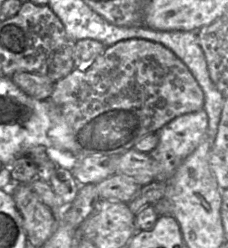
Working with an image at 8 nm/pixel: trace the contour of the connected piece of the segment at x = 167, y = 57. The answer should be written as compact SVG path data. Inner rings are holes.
M134 38L116 42L106 47L94 61L83 67L74 68L66 77L54 83L54 89L49 101L55 106L61 116L65 119L71 132L71 154L75 157L86 157L92 155L121 155L132 149L134 145L145 135L156 133L164 125L178 116L197 112L204 107L204 93L188 67L168 48L160 43Z

